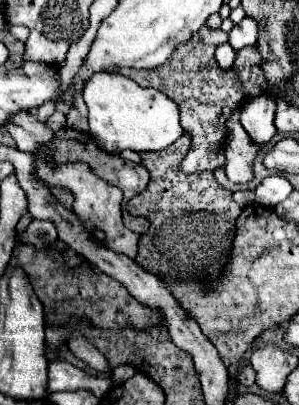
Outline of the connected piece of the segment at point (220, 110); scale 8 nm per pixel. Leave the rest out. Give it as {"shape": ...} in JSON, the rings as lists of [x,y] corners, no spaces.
{"shape":[[[203,26],[199,32],[195,32],[195,38],[191,38],[191,42],[175,48],[175,54],[171,54],[171,58],[163,66],[159,66],[159,70],[119,70],[123,76],[135,80],[139,86],[151,86],[167,94],[179,106],[181,128],[185,130],[185,134],[191,136],[191,148],[179,164],[179,170],[185,174],[215,170],[217,166],[225,164],[225,154],[223,150],[219,150],[227,138],[225,122],[245,100],[243,84],[239,82],[235,70],[219,70],[219,64],[215,62],[215,46],[225,42],[227,34],[223,30]]]}

